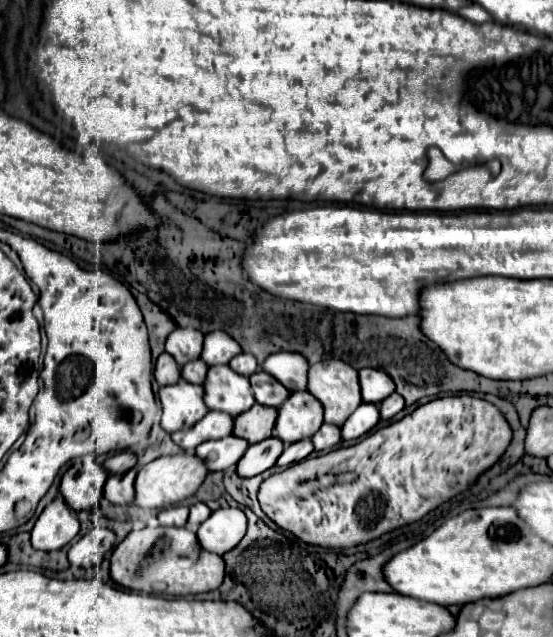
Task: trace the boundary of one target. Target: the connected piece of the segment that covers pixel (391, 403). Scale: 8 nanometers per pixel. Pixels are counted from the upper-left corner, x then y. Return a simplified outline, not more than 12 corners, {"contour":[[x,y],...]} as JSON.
{"contour":[[390,394],[380,404],[380,418],[390,420],[404,408],[400,394]]}

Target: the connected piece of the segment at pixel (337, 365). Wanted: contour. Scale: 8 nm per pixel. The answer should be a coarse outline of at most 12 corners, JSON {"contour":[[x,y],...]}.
{"contour":[[342,360],[308,370],[324,422],[342,426],[362,404],[358,372]]}

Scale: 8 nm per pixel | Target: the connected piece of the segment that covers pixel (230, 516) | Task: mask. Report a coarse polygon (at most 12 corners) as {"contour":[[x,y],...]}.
{"contour":[[220,508],[196,534],[204,550],[222,556],[244,538],[240,508]]}

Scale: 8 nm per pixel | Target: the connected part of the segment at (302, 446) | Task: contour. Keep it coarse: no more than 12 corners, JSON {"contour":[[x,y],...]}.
{"contour":[[310,438],[284,448],[278,466],[304,460],[312,450]]}

